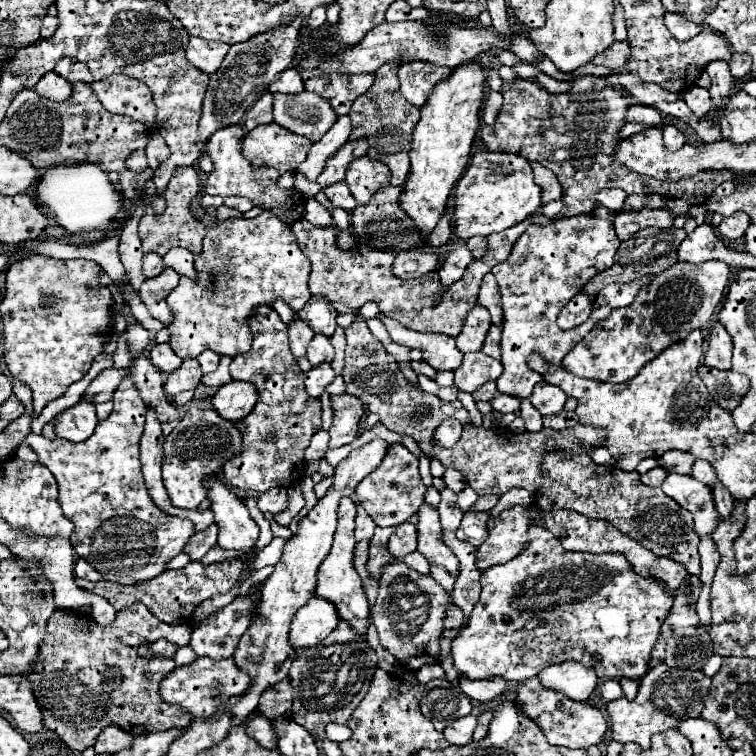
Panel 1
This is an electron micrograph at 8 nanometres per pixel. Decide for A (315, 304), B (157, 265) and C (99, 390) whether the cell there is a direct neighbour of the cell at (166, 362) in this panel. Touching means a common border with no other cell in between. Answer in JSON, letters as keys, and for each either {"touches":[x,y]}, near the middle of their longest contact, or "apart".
{"A":"apart","B":"apart","C":"apart"}

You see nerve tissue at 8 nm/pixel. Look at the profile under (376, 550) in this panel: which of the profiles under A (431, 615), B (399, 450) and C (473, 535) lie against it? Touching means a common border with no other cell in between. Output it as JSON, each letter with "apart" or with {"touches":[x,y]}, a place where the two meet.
{"A":{"touches":[381,568]},"B":{"touches":[385,526]},"C":"apart"}

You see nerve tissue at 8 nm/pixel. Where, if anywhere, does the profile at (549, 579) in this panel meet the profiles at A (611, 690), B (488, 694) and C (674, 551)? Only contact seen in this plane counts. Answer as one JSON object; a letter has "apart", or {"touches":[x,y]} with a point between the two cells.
{"A":{"touches":[608,678]},"B":{"touches":[485,677]},"C":{"touches":[538,507]}}

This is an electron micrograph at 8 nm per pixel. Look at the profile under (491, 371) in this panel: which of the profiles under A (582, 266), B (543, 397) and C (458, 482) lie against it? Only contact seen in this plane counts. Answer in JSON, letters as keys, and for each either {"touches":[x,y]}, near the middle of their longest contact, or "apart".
{"A":{"touches":[502,369]},"B":"apart","C":"apart"}

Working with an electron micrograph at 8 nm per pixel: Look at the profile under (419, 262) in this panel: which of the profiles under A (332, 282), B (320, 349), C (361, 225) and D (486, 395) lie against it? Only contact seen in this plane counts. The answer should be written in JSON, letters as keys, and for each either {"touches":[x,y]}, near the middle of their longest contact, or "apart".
{"A":{"touches":[407,278]},"B":"apart","C":{"touches":[409,250]},"D":"apart"}

